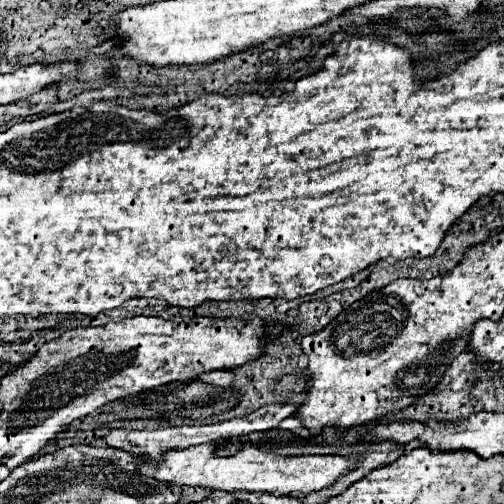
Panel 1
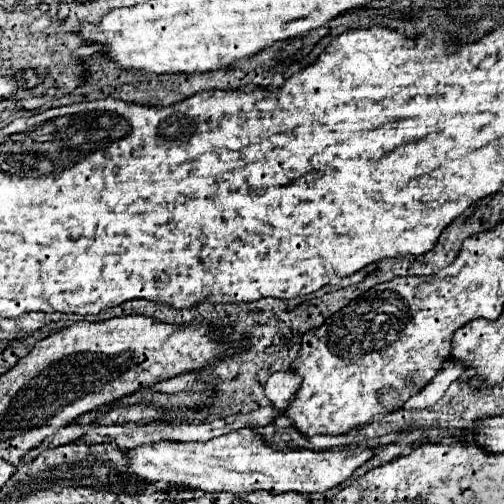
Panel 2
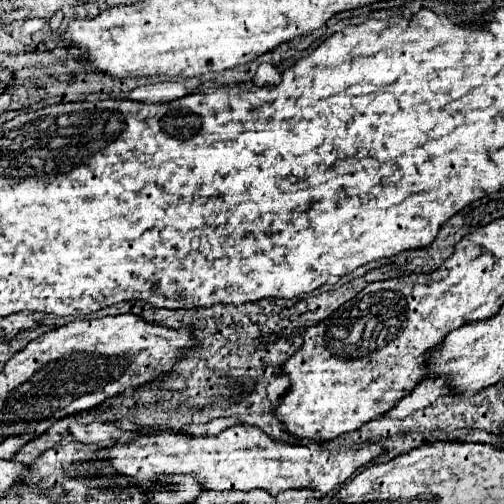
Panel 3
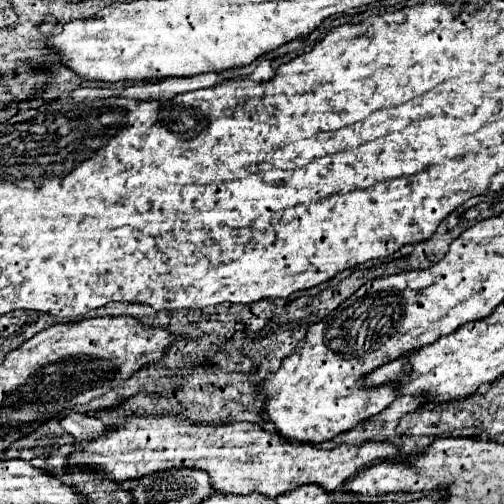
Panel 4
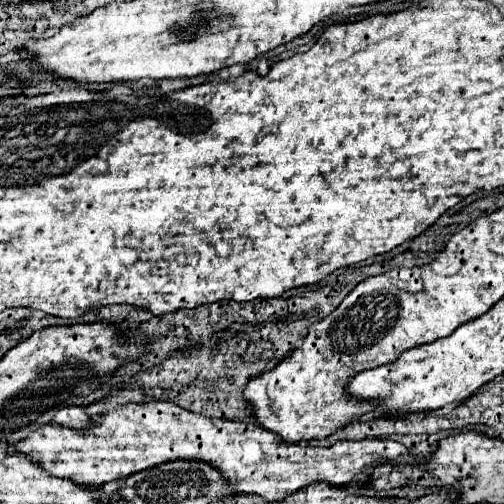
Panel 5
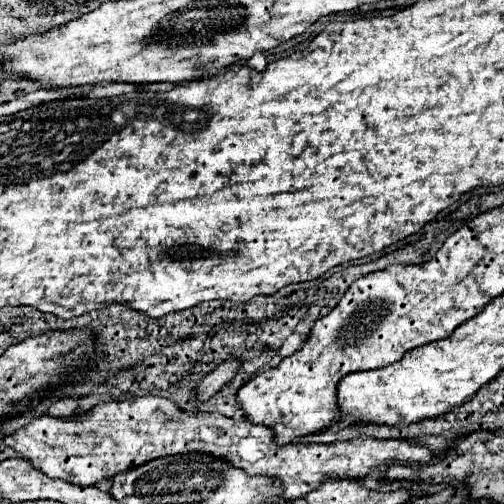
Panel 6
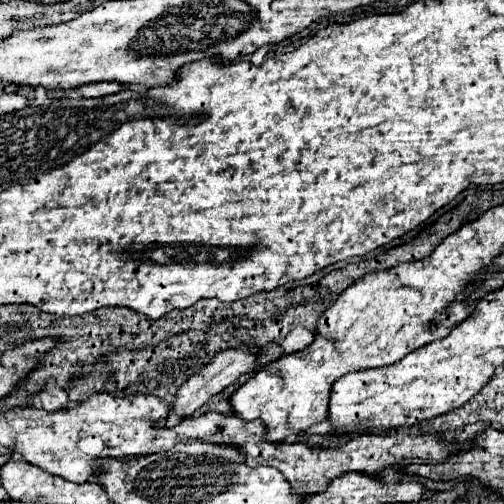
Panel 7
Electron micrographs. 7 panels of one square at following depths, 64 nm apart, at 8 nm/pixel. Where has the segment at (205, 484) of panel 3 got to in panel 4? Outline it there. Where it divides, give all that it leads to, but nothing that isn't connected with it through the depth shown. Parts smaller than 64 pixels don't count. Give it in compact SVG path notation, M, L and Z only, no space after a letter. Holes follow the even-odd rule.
M130 416L98 440L74 442L74 448L76 452L68 456L70 464L86 464L98 472L112 474L118 482L136 480L168 468L198 468L208 472L214 490L230 494L250 494L256 490L268 498L276 498L302 484L318 484L326 492L334 492L372 462L398 456L398 448L388 442L364 442L362 446L340 444L334 450L320 450L312 444L290 444L252 422L224 426L190 424L182 416Z

